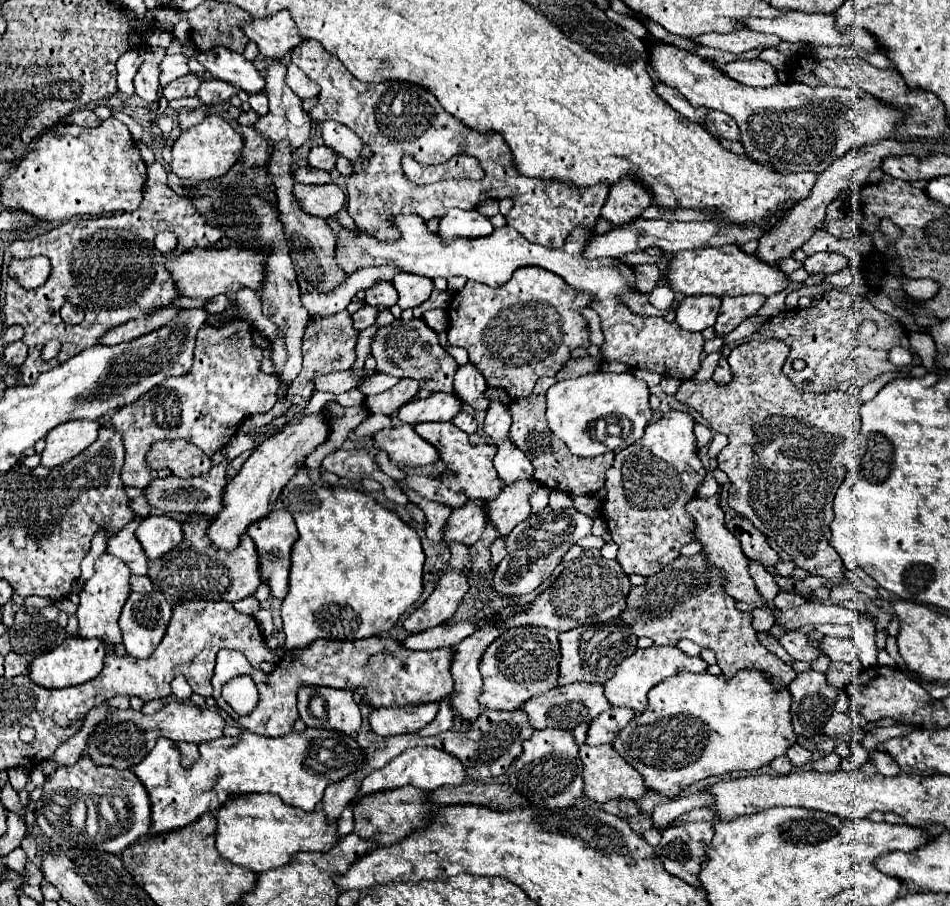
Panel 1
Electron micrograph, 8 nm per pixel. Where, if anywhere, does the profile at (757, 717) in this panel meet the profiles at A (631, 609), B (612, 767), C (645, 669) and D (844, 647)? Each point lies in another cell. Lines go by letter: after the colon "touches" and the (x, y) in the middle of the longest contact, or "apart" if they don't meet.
A: touches (760, 673)
B: touches (630, 765)
C: touches (664, 680)
D: apart

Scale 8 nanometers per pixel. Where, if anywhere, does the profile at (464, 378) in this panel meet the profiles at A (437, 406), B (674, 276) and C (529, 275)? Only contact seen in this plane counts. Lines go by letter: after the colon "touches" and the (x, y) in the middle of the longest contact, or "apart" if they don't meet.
A: touches (457, 397)
B: apart
C: touches (481, 374)

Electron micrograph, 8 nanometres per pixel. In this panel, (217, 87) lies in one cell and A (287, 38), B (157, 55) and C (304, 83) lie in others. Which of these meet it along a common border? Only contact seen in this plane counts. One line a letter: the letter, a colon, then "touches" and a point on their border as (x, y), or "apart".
A: apart
B: apart
C: apart

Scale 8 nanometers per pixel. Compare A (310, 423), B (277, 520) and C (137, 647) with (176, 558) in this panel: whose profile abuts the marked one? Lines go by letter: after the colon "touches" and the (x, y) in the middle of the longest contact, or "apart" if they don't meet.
A: touches (216, 546)
B: touches (257, 554)
C: touches (162, 593)

